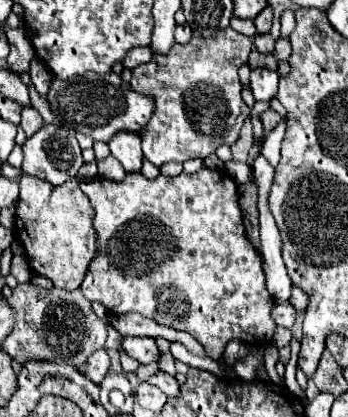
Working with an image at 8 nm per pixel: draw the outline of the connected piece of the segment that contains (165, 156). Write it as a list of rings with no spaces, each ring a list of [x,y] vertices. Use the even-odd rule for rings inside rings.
[[[228,27],[214,39],[192,37],[186,45],[176,43],[166,55],[154,55],[150,63],[132,71],[134,91],[156,99],[156,111],[140,133],[148,161],[160,167],[168,161],[204,159],[222,143],[232,145],[238,139],[240,127],[250,115],[242,101],[238,69],[248,61],[252,47],[250,37]]]

